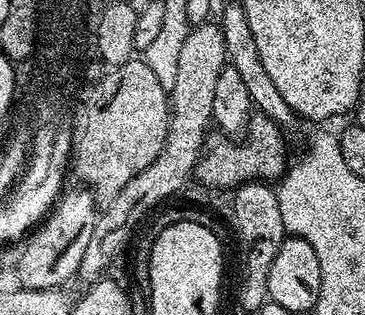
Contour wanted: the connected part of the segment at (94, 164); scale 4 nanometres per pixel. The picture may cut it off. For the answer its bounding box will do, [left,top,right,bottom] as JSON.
[70,57,169,205]

